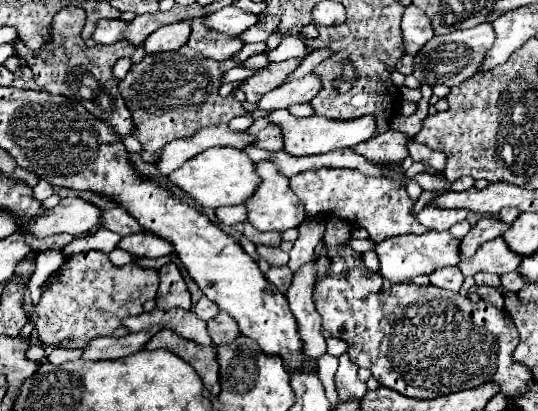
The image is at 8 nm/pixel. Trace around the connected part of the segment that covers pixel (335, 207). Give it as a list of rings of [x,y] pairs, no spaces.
[[[320,168],[292,176],[290,188],[300,198],[306,218],[334,216],[340,220],[348,220],[352,226],[366,228],[374,242],[382,242],[384,238],[400,234],[426,232],[416,216],[412,216],[414,202],[408,198],[406,190],[398,184],[392,184],[392,180],[388,178],[370,178],[346,168]]]

